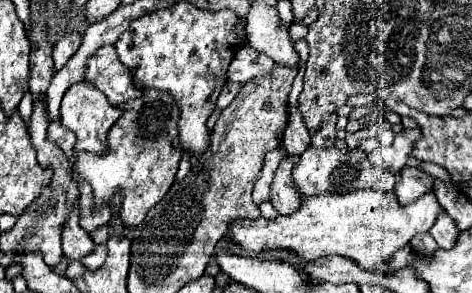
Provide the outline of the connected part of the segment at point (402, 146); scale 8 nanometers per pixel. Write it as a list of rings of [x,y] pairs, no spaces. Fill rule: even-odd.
[[[420,128],[402,130],[399,136],[388,130],[385,132],[385,138],[380,137],[378,135],[363,140],[359,149],[367,153],[369,161],[375,166],[399,174],[411,158],[417,140],[421,138]]]

